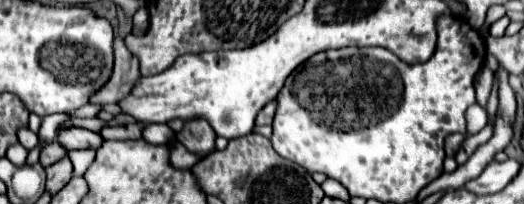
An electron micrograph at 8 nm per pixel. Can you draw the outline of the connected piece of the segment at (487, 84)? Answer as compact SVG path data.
M482 67L480 73L476 75L476 99L480 105L486 105L490 87L492 87L492 71L488 67Z

